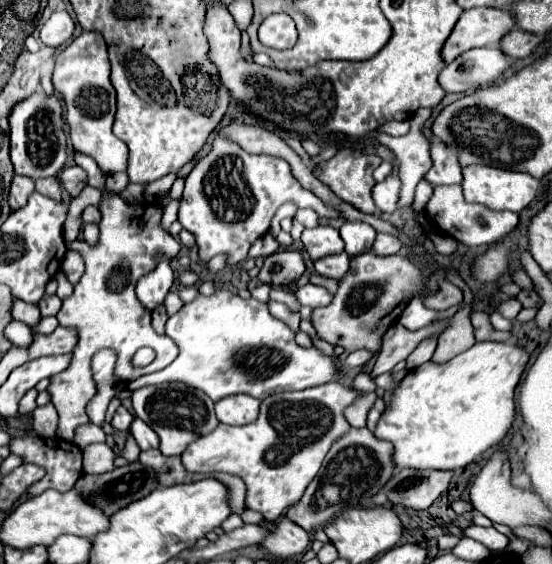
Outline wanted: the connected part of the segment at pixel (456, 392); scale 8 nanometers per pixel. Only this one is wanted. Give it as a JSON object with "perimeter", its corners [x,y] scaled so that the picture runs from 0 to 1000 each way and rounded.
{"perimeter":[[[897,605],[861,608],[853,619],[824,629],[810,644],[774,640],[730,668],[730,679],[723,679],[723,686],[712,693],[705,718],[690,732],[676,771],[712,789],[708,814],[716,832],[835,832],[864,817],[871,803],[900,793],[911,775],[922,771],[926,750],[937,739],[933,686],[951,658],[955,640],[958,629],[947,615]]]}

